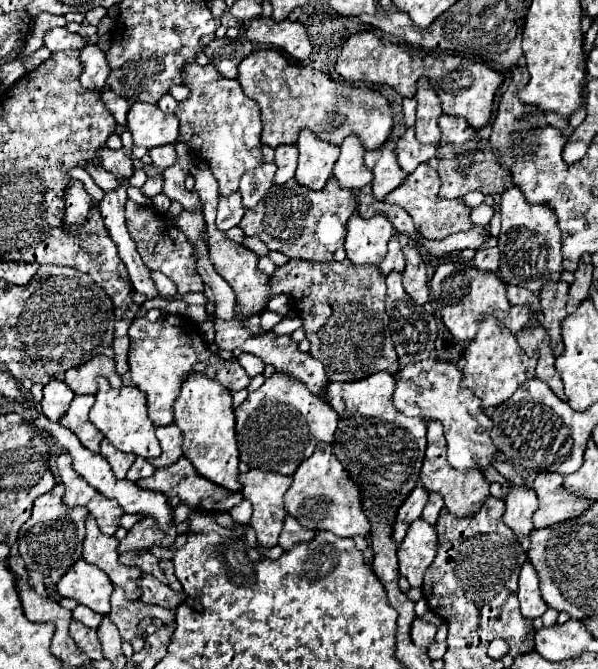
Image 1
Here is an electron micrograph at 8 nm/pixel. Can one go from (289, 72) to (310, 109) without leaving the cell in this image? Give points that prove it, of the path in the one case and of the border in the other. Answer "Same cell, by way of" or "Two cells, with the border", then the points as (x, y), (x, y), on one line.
Same cell, by way of (296, 87)

